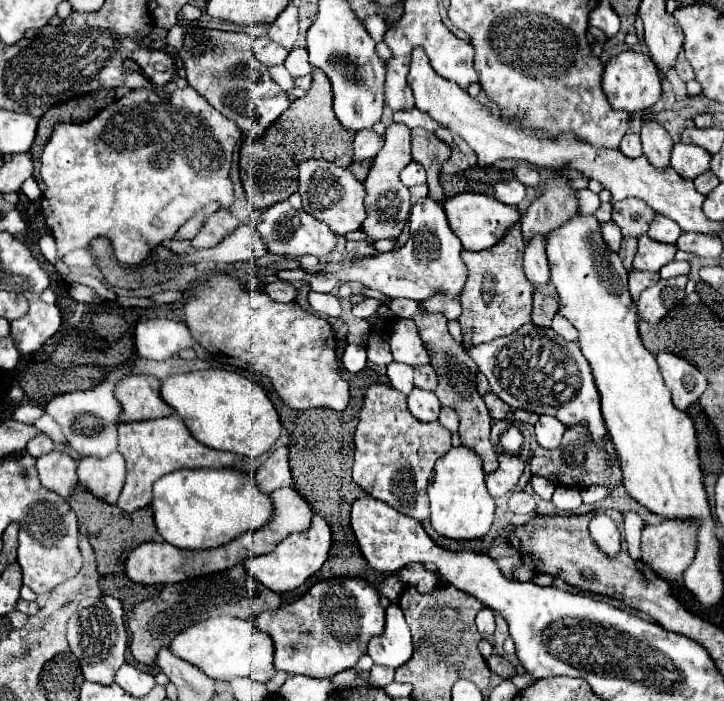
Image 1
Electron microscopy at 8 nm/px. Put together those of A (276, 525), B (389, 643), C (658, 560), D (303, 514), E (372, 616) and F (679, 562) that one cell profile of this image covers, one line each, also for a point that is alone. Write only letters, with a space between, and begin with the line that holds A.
A D
B
C F
E

